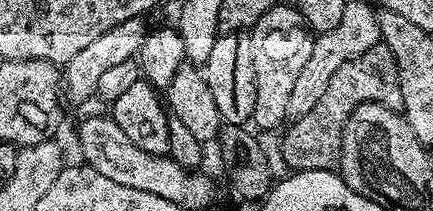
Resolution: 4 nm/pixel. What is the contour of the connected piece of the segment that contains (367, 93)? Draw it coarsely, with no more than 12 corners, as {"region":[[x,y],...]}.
{"region":[[381,44],[340,64],[324,96],[280,141],[294,172],[337,171],[348,116],[401,111]]}

